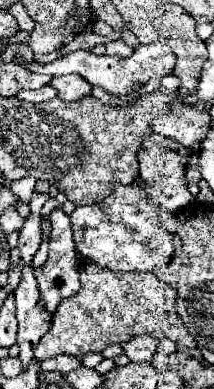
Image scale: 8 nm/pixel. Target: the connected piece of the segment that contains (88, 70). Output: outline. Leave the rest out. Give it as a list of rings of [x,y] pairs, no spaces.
[[[150,43],[150,45],[138,45],[132,53],[132,57],[128,59],[120,59],[120,57],[100,57],[94,55],[92,51],[72,51],[52,63],[40,65],[36,61],[28,61],[22,55],[16,55],[16,63],[22,63],[22,67],[28,67],[28,71],[32,73],[46,73],[46,75],[68,75],[68,73],[78,73],[80,77],[84,77],[88,83],[98,85],[102,89],[106,89],[112,95],[124,97],[126,91],[132,85],[144,85],[150,79],[162,79],[162,75],[168,75],[174,71],[176,67],[176,55],[170,51],[170,47],[166,43]]]

